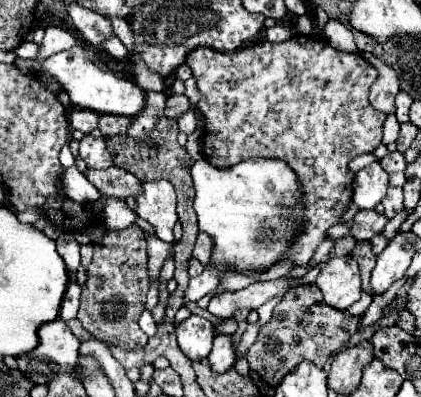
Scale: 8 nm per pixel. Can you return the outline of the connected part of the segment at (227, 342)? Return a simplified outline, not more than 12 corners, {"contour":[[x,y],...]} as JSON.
{"contour":[[229,334],[215,336],[209,358],[215,372],[235,364],[235,344]]}

